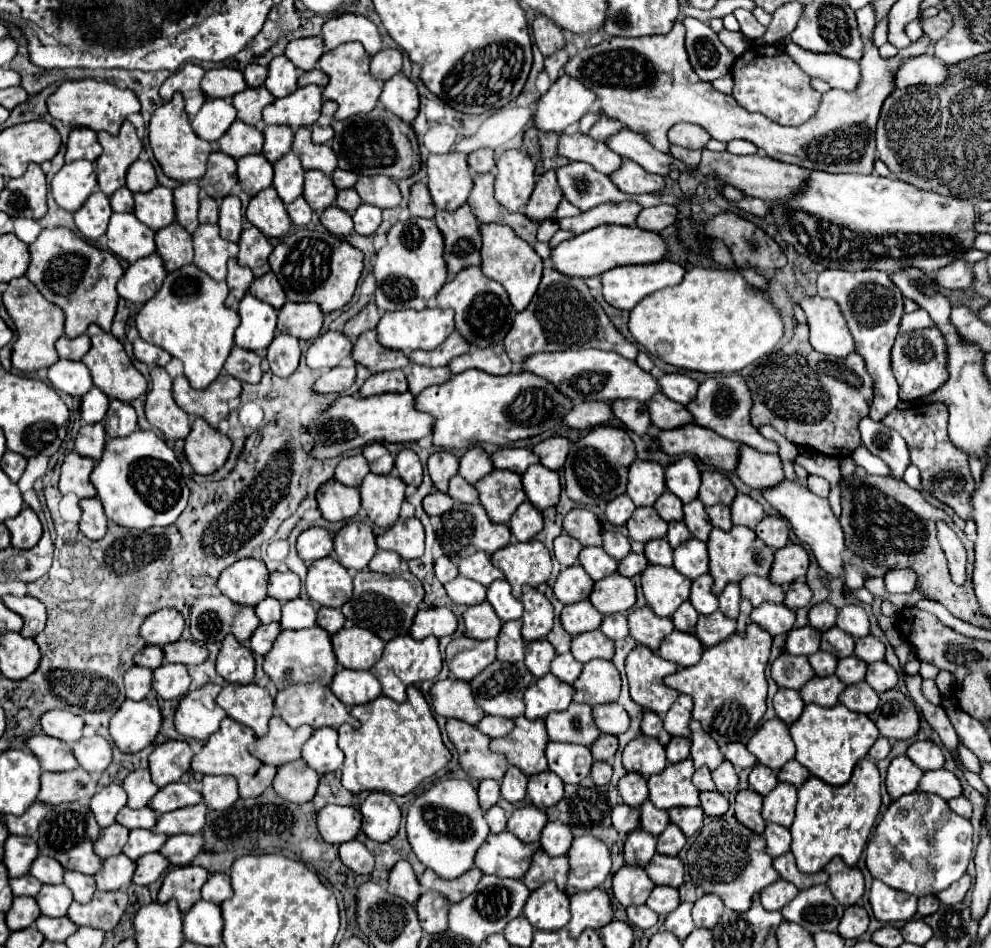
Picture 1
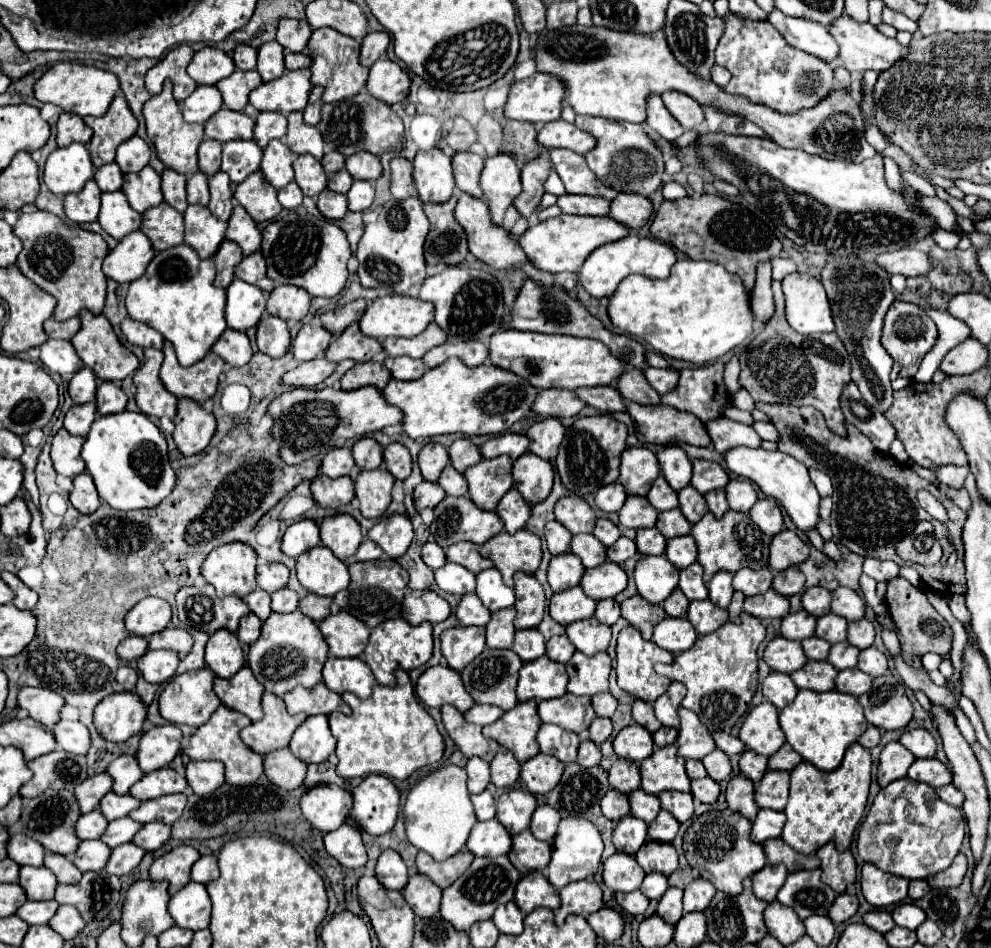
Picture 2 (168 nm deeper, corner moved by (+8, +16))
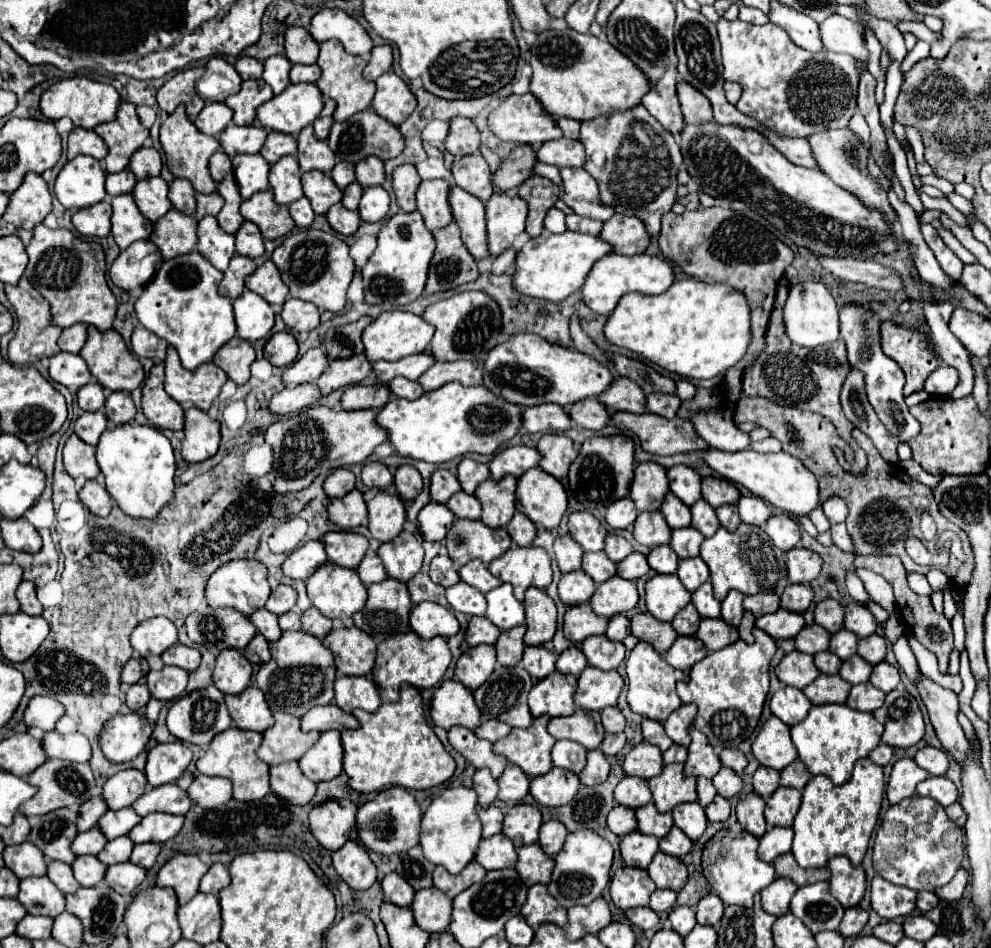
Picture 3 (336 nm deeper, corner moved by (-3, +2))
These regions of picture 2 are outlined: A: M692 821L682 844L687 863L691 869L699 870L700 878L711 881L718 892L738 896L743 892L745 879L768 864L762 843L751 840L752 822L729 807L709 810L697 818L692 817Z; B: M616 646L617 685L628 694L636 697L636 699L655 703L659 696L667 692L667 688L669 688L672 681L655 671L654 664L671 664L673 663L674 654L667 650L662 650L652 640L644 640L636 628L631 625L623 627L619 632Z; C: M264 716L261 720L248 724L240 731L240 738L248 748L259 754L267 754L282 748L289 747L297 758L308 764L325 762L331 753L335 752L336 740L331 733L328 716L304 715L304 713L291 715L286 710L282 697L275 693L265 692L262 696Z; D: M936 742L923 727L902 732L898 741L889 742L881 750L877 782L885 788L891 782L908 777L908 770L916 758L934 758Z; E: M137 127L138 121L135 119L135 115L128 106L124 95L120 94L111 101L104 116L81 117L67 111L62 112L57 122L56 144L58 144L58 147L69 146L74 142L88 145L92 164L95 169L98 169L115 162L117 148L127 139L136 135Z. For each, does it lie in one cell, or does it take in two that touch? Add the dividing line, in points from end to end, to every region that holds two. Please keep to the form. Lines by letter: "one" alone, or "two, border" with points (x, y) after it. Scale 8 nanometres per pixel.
A: one
B: one
C: two, border (308, 715), (292, 733), (288, 746)
D: two, border (898, 740), (907, 748), (916, 757)
E: two, border (84, 117), (83, 121), (93, 132), (87, 142), (88, 144)

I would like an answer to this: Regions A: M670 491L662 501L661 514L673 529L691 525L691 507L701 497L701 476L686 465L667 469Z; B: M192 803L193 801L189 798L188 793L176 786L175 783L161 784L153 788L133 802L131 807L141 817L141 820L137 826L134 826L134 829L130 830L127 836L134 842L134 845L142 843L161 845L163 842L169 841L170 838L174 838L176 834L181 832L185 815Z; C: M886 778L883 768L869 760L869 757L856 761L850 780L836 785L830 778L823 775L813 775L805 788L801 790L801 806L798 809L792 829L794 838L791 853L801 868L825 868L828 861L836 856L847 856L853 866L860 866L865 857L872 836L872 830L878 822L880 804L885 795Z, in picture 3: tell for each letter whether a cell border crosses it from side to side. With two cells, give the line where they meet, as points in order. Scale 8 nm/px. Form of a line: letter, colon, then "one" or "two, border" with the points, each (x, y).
A: two, border (671, 490), (683, 503), (690, 507)
B: two, border (184, 816), (156, 811), (141, 817)
C: one

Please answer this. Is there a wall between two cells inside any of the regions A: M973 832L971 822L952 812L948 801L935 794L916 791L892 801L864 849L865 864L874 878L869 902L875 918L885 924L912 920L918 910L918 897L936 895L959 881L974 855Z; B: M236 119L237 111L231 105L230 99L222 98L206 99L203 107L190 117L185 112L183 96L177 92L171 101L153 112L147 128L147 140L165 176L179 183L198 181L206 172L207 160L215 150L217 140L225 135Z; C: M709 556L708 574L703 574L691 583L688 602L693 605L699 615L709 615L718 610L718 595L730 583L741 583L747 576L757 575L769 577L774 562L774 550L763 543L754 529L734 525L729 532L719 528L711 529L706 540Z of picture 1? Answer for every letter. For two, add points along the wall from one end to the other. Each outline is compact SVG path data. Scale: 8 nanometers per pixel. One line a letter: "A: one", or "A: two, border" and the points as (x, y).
A: two, border (874, 879), (879, 879), (894, 889), (913, 893), (917, 897)
B: two, border (190, 117), (189, 122), (192, 129), (200, 137), (214, 144)
C: two, border (708, 572), (713, 580), (711, 591), (717, 596)

